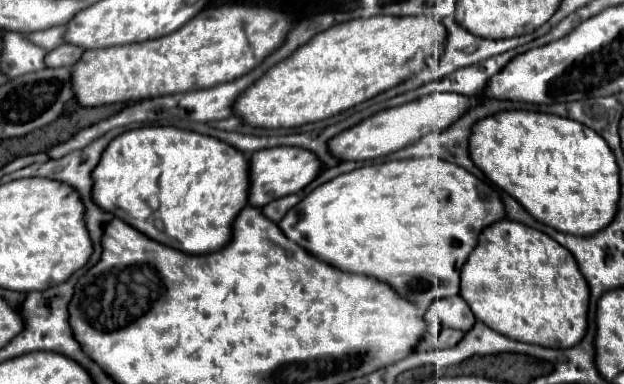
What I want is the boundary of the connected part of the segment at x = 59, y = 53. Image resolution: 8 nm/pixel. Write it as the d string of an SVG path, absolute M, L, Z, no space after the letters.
M59 45L57 49L49 51L45 55L45 67L71 67L79 61L79 57L83 55L85 49L77 49L75 45Z

